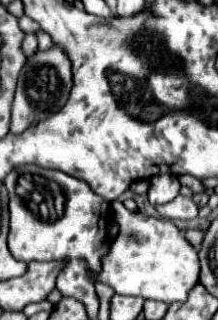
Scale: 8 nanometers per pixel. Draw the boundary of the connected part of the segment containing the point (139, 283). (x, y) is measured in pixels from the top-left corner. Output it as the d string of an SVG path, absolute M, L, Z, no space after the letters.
M121 201L111 205L111 213L121 231L111 243L109 253L103 257L101 271L93 273L95 283L113 287L117 295L139 295L143 299L173 303L185 301L187 293L199 281L199 257L183 233L171 223L143 213L133 213Z

